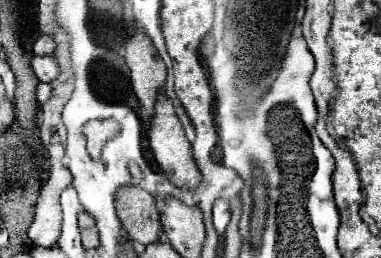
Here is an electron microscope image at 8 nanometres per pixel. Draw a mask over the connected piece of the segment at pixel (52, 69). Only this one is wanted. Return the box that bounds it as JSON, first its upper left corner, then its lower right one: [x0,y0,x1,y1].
[31,57,59,83]

